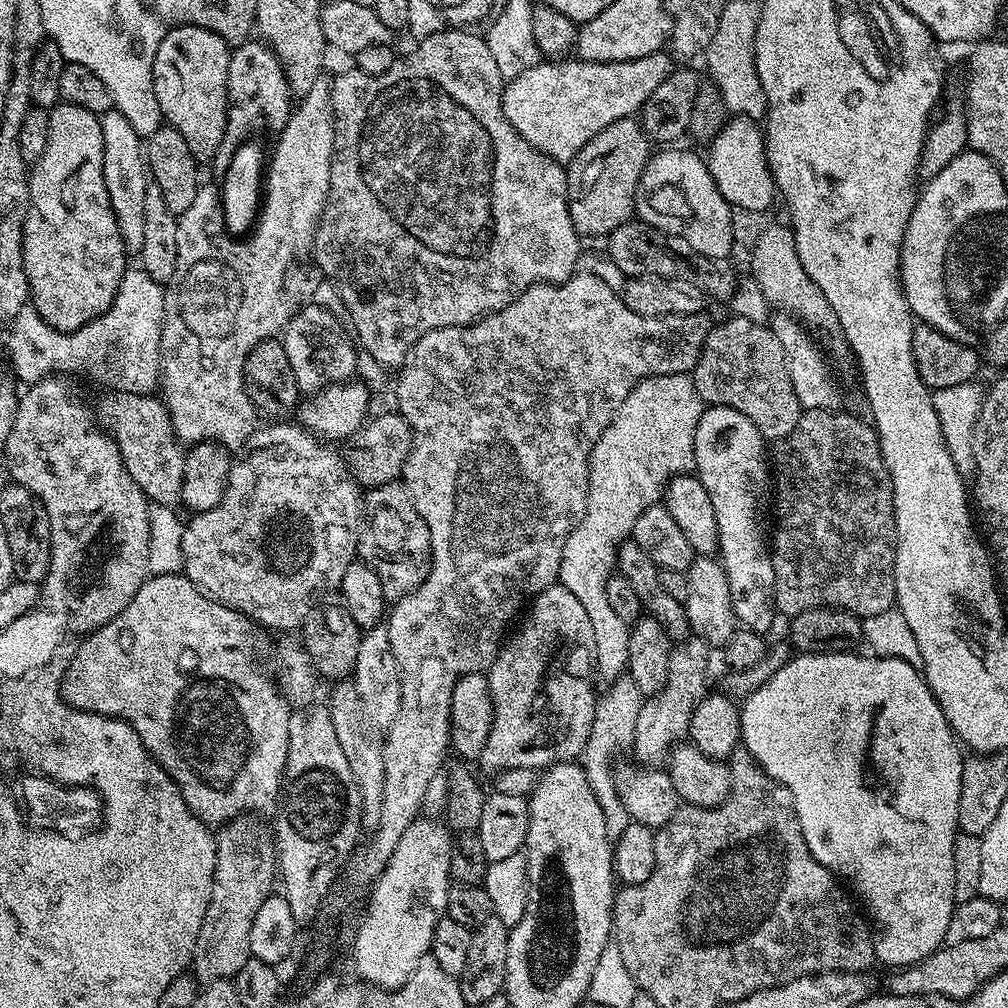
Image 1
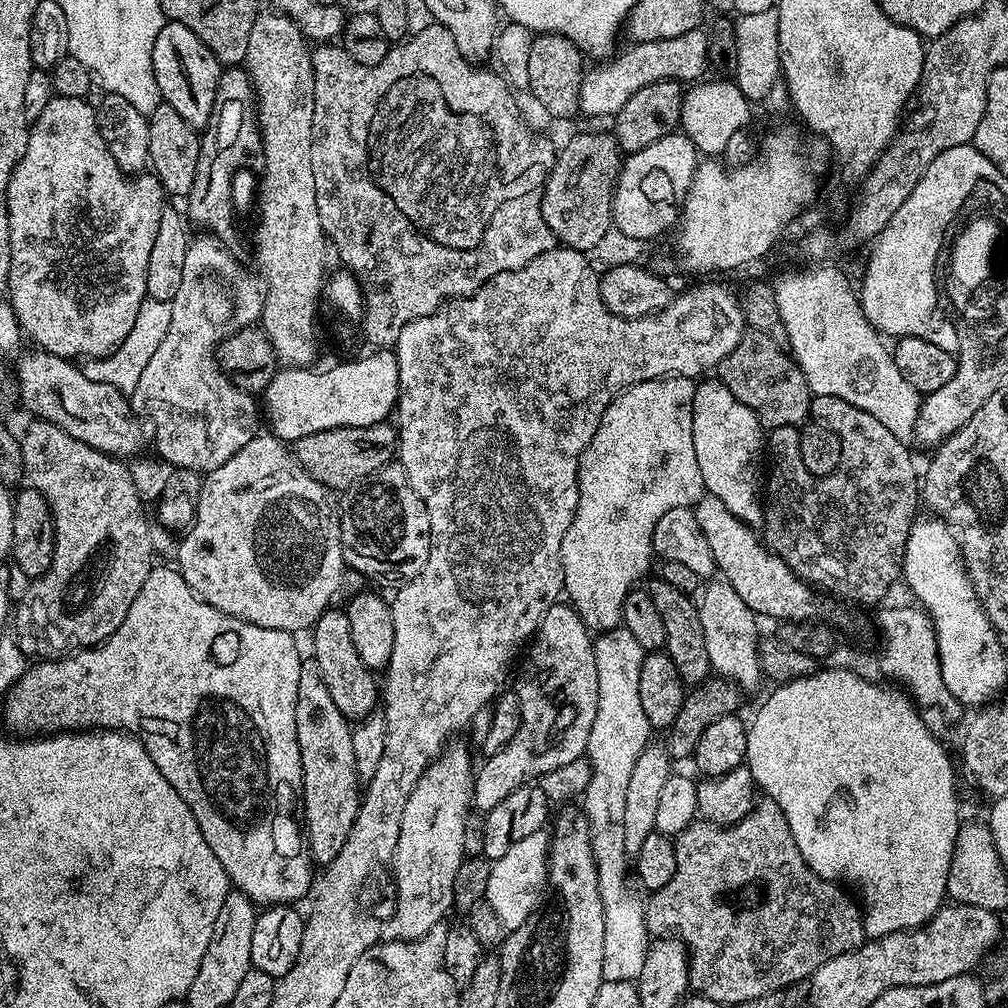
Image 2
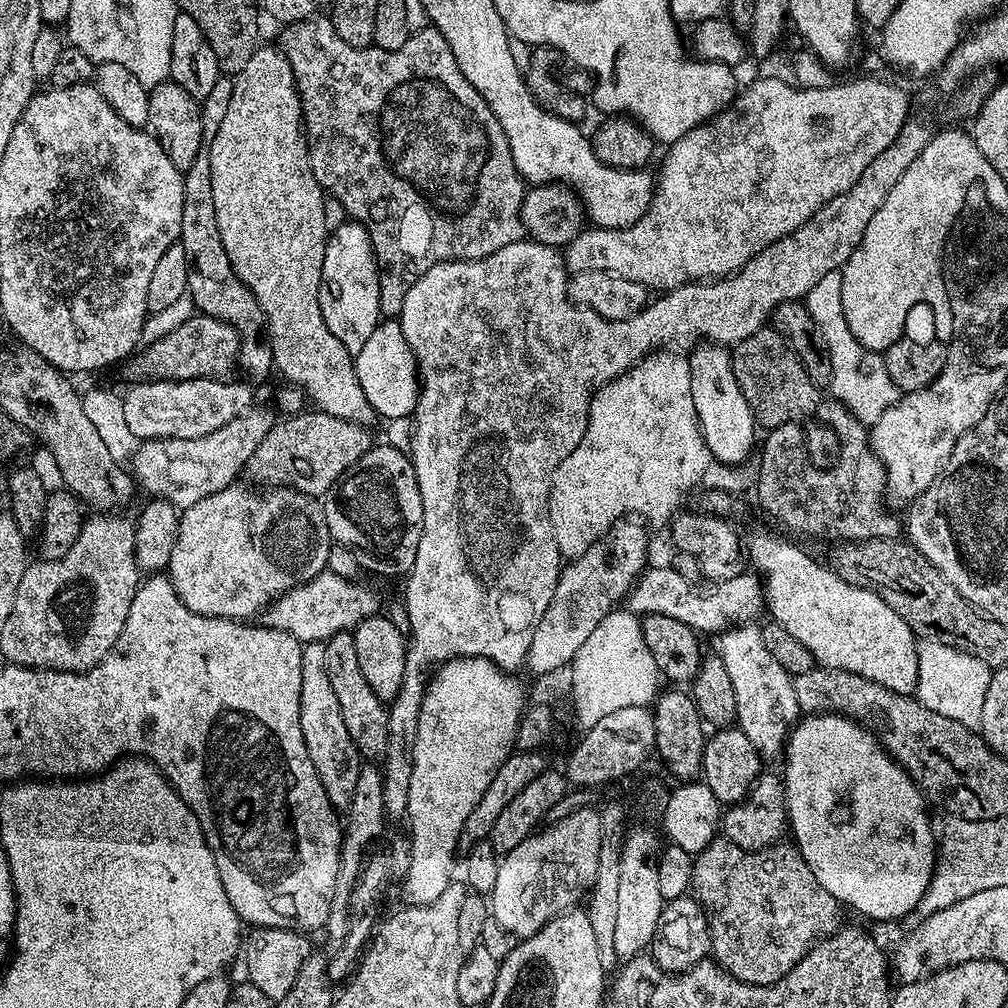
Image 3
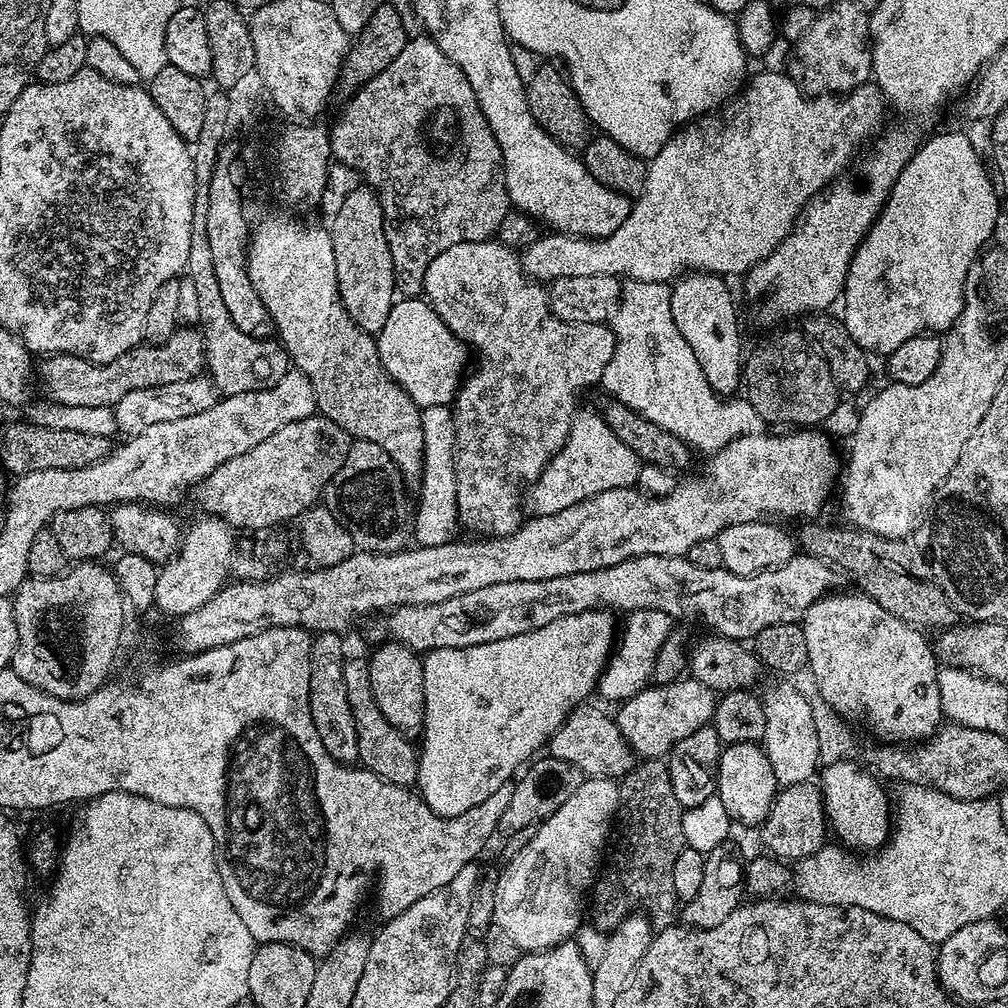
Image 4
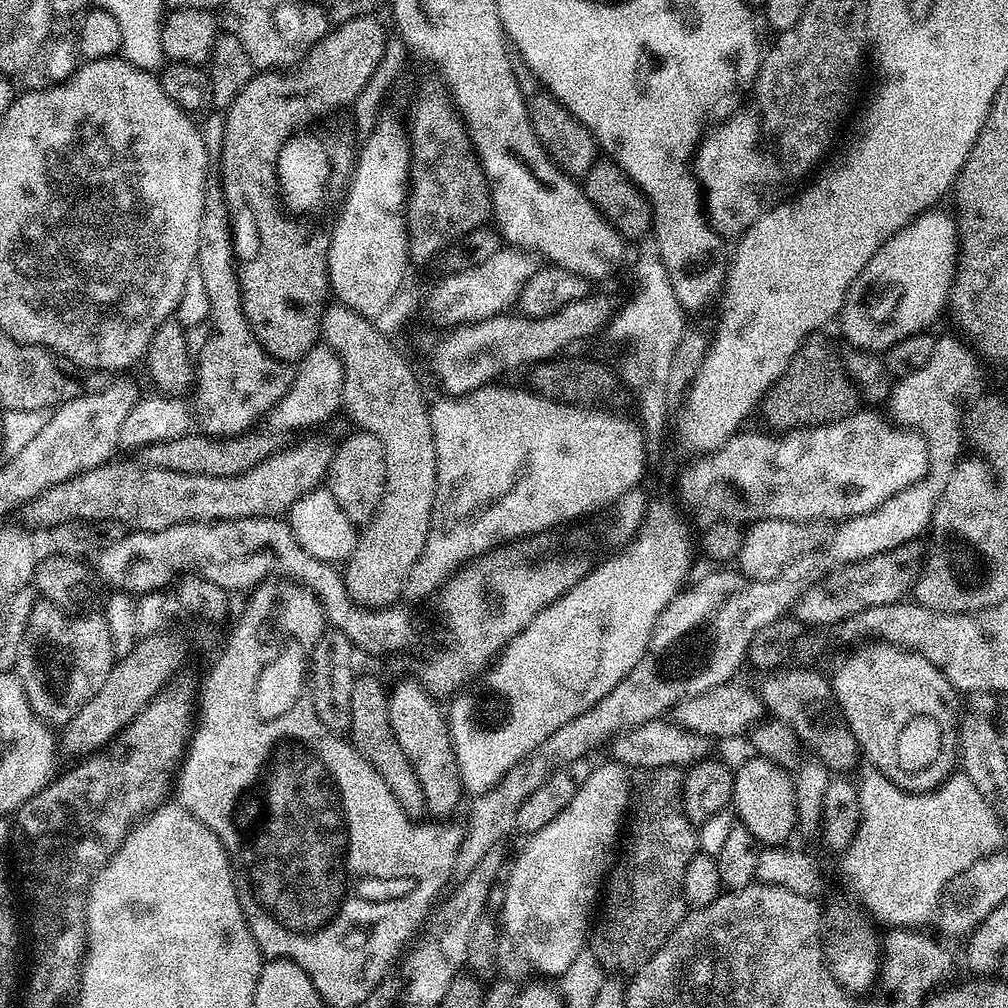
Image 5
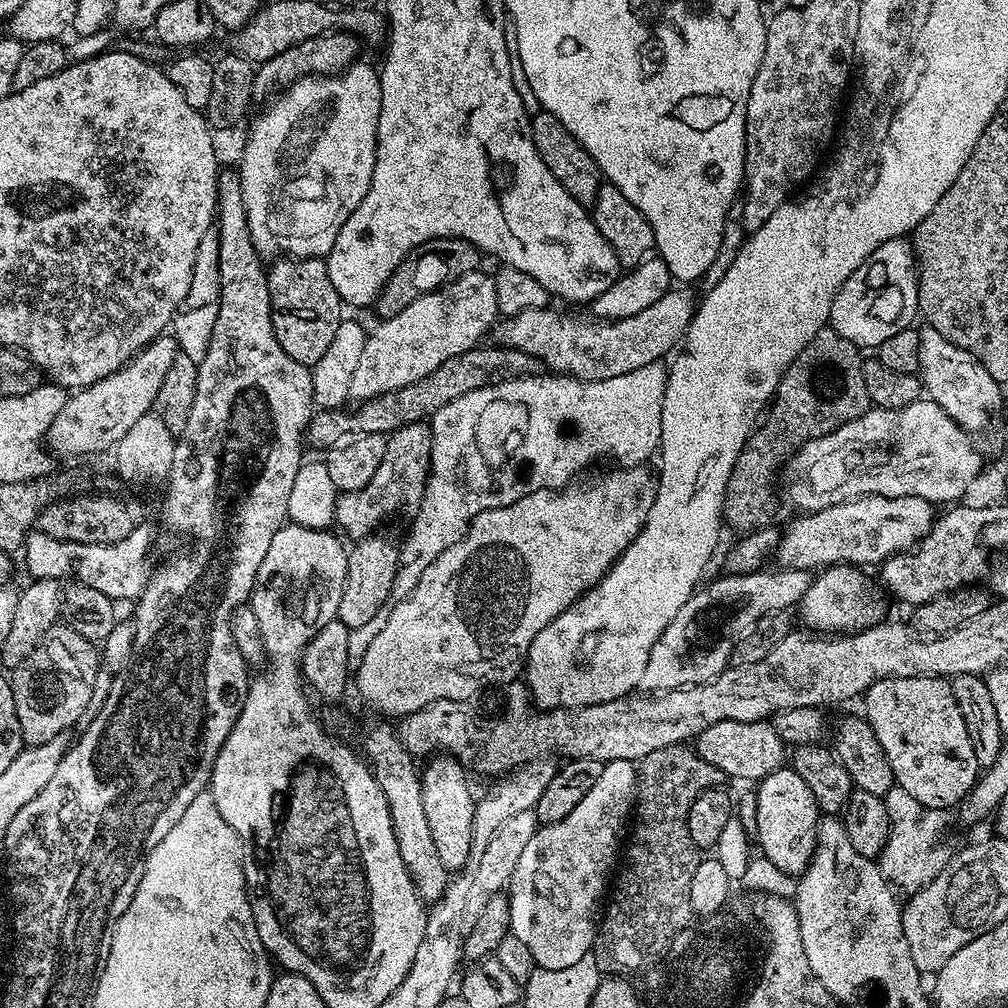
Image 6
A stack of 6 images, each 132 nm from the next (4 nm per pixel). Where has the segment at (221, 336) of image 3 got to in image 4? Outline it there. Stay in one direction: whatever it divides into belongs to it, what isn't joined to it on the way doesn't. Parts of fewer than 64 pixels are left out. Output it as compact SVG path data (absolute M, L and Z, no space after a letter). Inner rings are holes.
M181 326L176 329L175 334L169 338L164 344L157 344L155 346L137 346L130 349L126 354L122 354L118 358L114 358L110 362L105 364L95 364L89 360L83 360L77 356L61 356L59 354L52 354L47 357L48 360L44 365L39 365L38 368L38 380L44 383L44 392L52 399L53 405L64 404L66 407L74 406L90 406L90 407L106 407L115 409L118 402L122 402L122 398L126 398L126 394L130 394L130 390L146 390L147 388L153 388L154 386L170 386L170 382L186 382L187 380L197 379L205 371L206 361L204 359L204 333L199 327L196 326Z

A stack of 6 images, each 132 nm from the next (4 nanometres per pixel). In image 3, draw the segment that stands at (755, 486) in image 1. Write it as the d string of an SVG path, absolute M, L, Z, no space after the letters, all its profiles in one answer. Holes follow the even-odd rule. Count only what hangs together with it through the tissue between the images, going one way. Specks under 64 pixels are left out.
M700 342L691 349L692 354L687 357L690 366L691 397L694 398L694 410L697 412L700 432L704 435L708 449L714 454L714 458L721 464L740 466L744 459L753 452L758 444L756 432L758 425L746 398L742 398L742 390L738 390L738 378L734 378L734 366L732 365L731 351L725 345L711 342Z

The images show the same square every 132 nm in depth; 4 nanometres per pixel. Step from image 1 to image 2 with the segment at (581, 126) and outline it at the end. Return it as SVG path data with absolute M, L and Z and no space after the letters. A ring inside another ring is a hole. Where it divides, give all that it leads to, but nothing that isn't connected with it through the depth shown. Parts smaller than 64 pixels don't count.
M703 27L686 30L678 38L662 38L658 42L633 43L624 53L605 59L597 68L589 67L584 73L580 87L580 112L588 116L607 116L612 118L622 106L643 87L663 80L696 82L704 71L709 71L707 56L708 35Z

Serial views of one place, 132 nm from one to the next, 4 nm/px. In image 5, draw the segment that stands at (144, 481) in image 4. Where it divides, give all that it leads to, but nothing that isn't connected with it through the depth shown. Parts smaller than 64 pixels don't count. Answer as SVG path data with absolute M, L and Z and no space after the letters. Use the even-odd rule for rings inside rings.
M317 346L305 354L295 369L288 393L281 398L276 407L266 417L267 427L281 434L287 434L294 428L310 428L328 420L342 408L342 386L344 385L344 367L336 356L336 351L327 346Z

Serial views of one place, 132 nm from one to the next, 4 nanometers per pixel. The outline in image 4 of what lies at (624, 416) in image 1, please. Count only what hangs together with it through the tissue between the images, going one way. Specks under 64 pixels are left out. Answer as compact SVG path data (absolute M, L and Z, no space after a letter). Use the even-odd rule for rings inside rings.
M580 410L577 411L572 420L572 429L568 435L568 441L564 443L562 450L558 450L558 454L549 460L536 483L531 485L526 500L527 503L528 500L532 503L533 513L536 516L558 514L558 510L566 510L566 506L574 506L574 502L582 502L594 494L602 494L602 490L633 487L639 478L641 465L636 453L616 435L616 431L604 421L603 415L599 411L584 412L584 410Z

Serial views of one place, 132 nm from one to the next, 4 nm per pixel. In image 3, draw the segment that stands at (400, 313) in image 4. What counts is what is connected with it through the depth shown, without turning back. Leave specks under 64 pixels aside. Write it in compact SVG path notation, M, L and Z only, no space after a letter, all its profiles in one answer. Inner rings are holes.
M388 318L376 325L369 341L355 355L354 363L363 393L379 417L404 418L415 413L419 396L419 361L406 342L397 319Z

